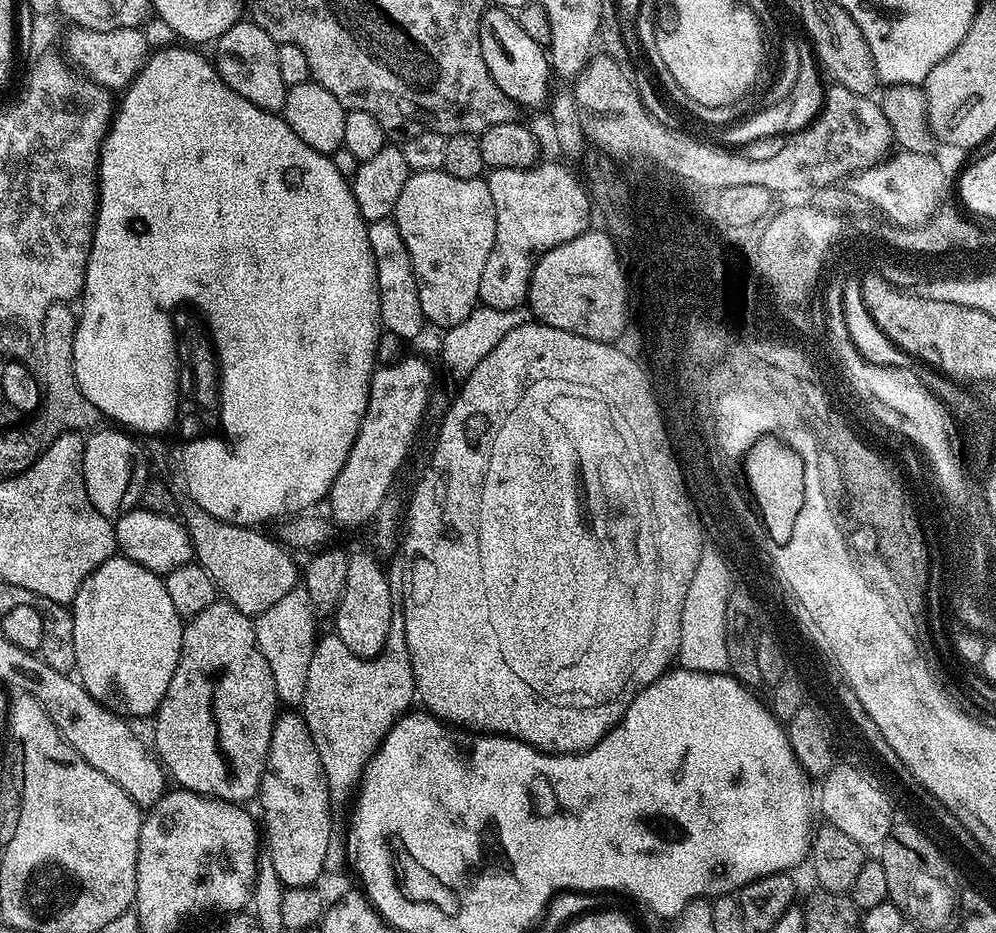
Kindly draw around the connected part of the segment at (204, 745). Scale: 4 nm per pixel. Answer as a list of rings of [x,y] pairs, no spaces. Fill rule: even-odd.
[[[217,598],[210,606],[206,606],[206,610],[202,610],[202,614],[191,617],[191,619],[189,619],[184,625],[184,633],[182,634],[182,650],[180,651],[180,657],[178,658],[178,666],[174,670],[174,678],[170,678],[170,686],[166,686],[166,694],[162,698],[160,709],[154,713],[154,721],[156,720],[156,748],[154,744],[155,755],[158,757],[161,765],[163,765],[163,767],[166,769],[167,775],[171,777],[171,779],[173,776],[173,778],[176,779],[178,783],[180,783],[177,785],[179,785],[181,789],[187,790],[189,792],[197,792],[203,796],[213,796],[213,798],[216,800],[229,800],[231,804],[243,805],[245,802],[248,802],[244,800],[255,801],[260,791],[260,779],[268,767],[268,751],[270,750],[272,727],[274,726],[274,722],[276,721],[276,717],[278,715],[278,709],[276,709],[276,706],[278,707],[278,699],[275,690],[274,675],[272,675],[270,672],[269,663],[266,662],[266,658],[262,656],[262,650],[260,650],[259,646],[256,644],[253,617],[242,614],[242,610],[238,610],[234,605],[228,603],[227,599]]]

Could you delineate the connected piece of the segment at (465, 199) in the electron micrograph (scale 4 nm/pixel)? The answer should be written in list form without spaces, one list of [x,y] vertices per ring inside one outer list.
[[[443,170],[412,172],[402,186],[394,219],[406,250],[410,250],[425,321],[447,330],[470,318],[478,306],[486,258],[494,250],[496,215],[487,179],[454,178]]]

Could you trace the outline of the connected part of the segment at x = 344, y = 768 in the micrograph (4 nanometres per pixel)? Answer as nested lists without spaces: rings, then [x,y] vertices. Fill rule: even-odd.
[[[396,560],[386,568],[390,586],[390,627],[383,650],[376,656],[354,654],[340,636],[330,632],[315,643],[308,668],[305,694],[300,708],[310,736],[314,739],[327,788],[333,805],[346,803],[355,795],[364,770],[380,748],[385,734],[405,715],[412,700],[415,684],[405,638],[405,570],[403,561]]]

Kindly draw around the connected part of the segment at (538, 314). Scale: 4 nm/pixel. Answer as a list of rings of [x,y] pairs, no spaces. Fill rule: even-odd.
[[[600,230],[582,233],[540,257],[532,271],[526,304],[539,323],[582,338],[613,342],[629,327],[630,305],[620,284],[620,268],[612,256],[612,244]]]

